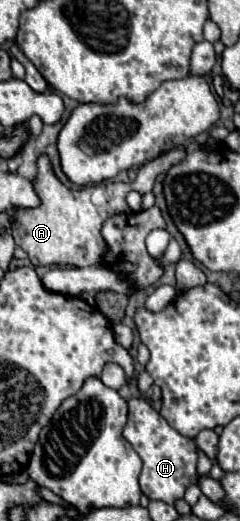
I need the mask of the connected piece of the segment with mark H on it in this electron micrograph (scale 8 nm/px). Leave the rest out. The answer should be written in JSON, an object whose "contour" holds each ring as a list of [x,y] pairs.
{"contour":[[[129,398],[129,420],[123,430],[123,436],[131,442],[131,446],[143,462],[139,486],[149,500],[175,504],[175,500],[183,498],[185,488],[197,482],[195,440],[175,432],[167,424],[167,420],[163,420],[163,416],[159,416],[159,412],[151,408],[151,404],[145,398]]]}

